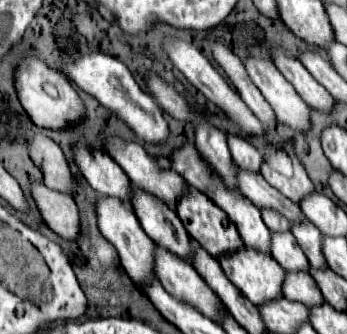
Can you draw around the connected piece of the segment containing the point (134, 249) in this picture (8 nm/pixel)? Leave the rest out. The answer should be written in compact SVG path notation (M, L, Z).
M98 196L96 212L98 212L98 228L100 228L102 236L118 250L120 264L126 270L126 274L132 278L136 288L140 284L144 284L144 278L146 280L156 280L156 272L152 272L152 248L154 248L154 242L142 230L142 226L138 222L136 214L132 212L132 208L124 206L118 198Z

